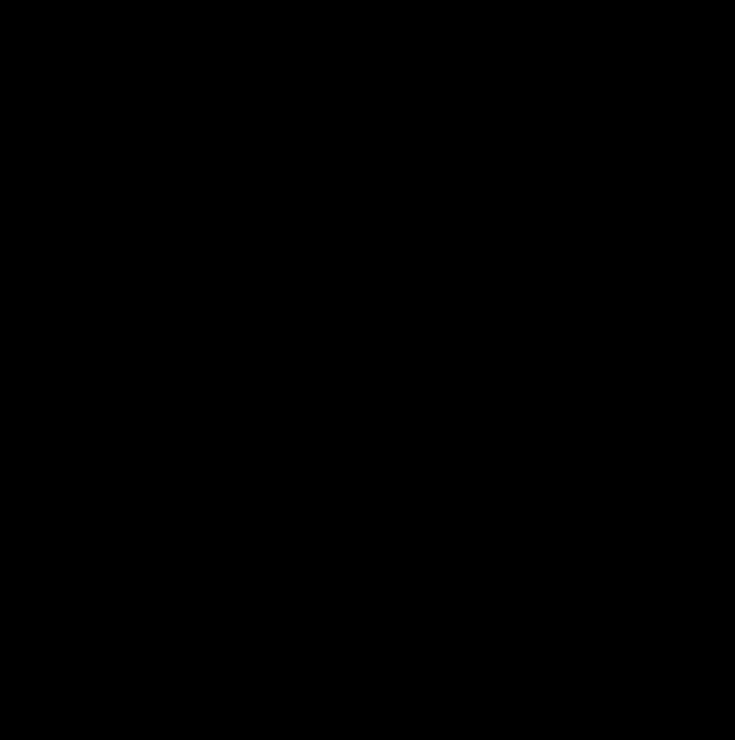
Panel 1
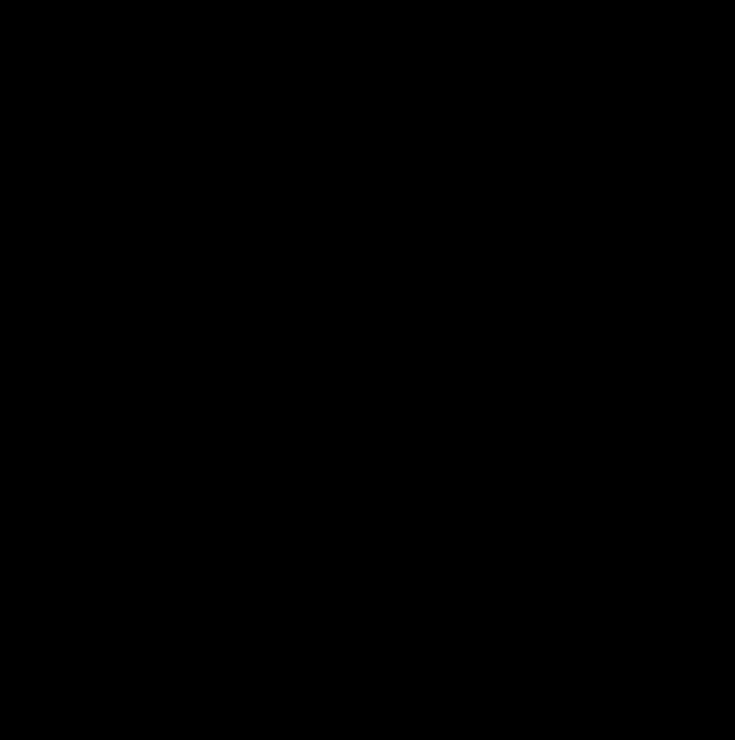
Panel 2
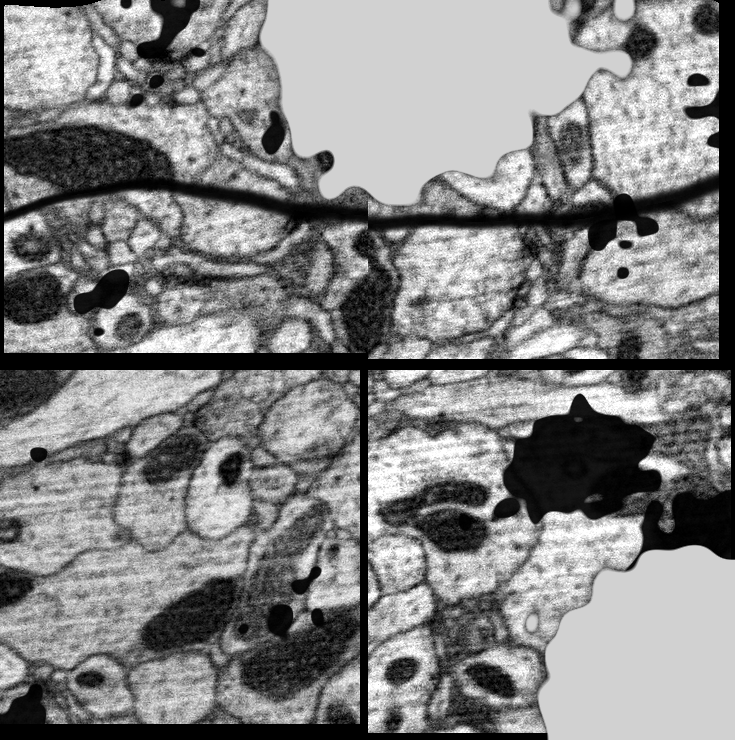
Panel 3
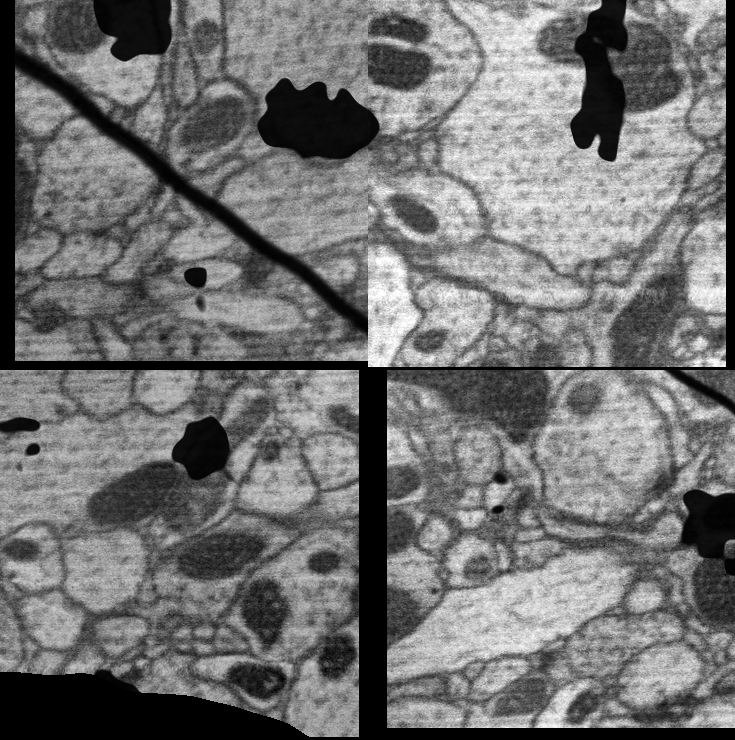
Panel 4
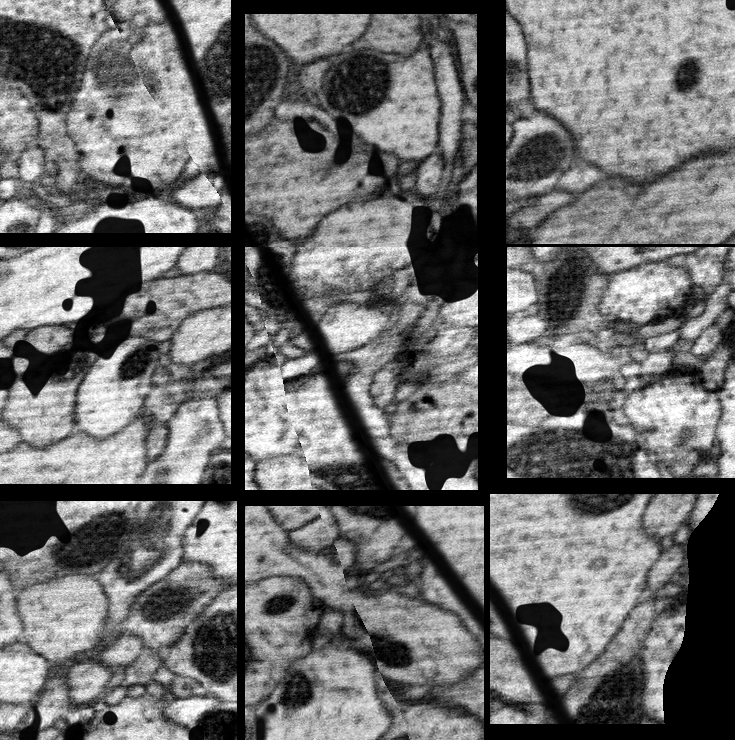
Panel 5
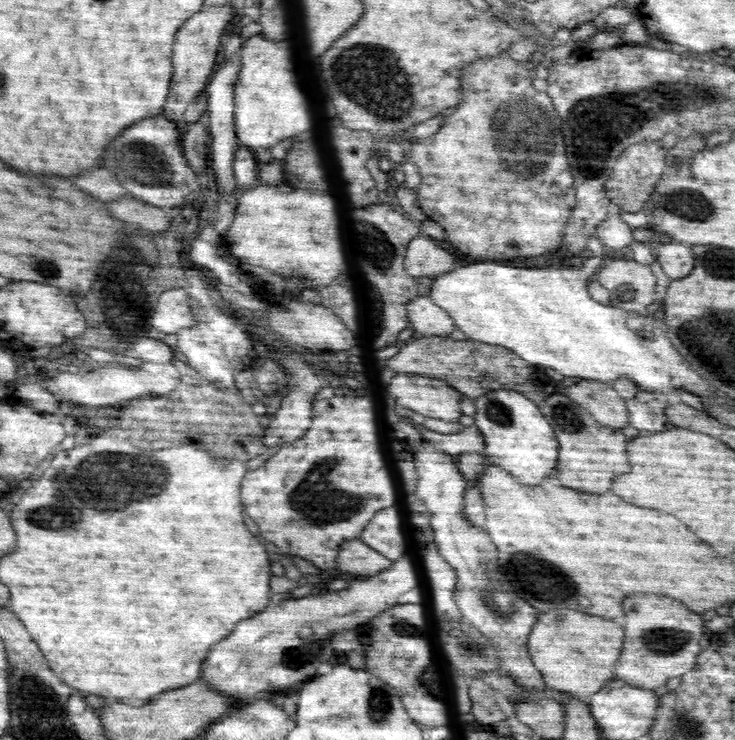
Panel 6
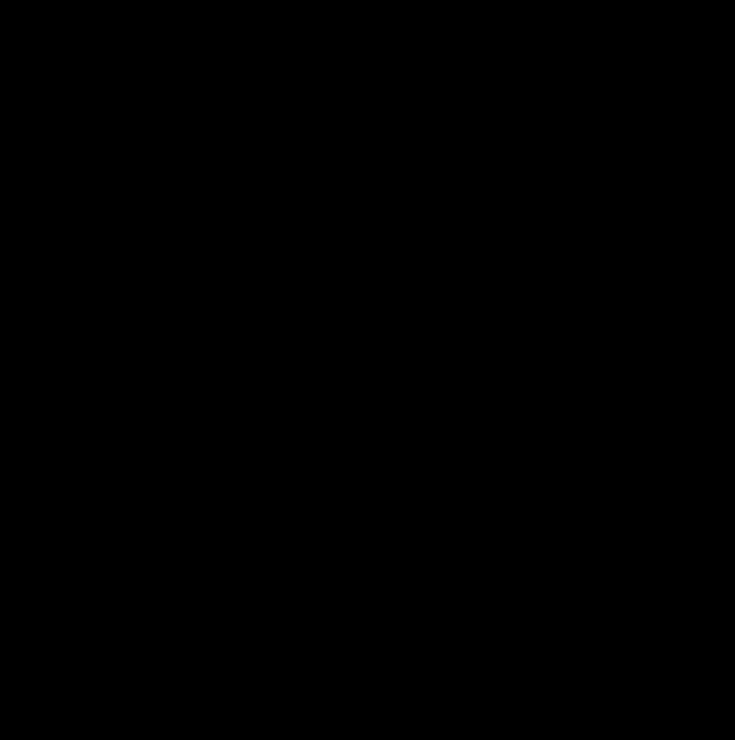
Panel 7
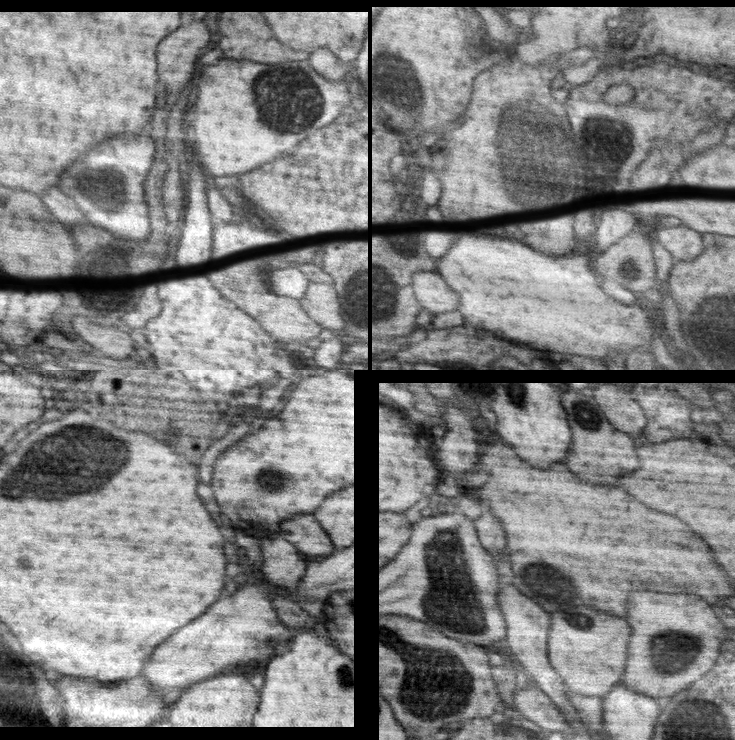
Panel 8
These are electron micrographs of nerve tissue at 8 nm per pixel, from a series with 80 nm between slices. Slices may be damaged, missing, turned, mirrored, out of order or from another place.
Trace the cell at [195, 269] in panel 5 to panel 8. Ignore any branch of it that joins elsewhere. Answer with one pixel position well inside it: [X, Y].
[434, 294]

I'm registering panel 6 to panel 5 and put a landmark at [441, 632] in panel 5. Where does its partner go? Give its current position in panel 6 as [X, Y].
[254, 639]

